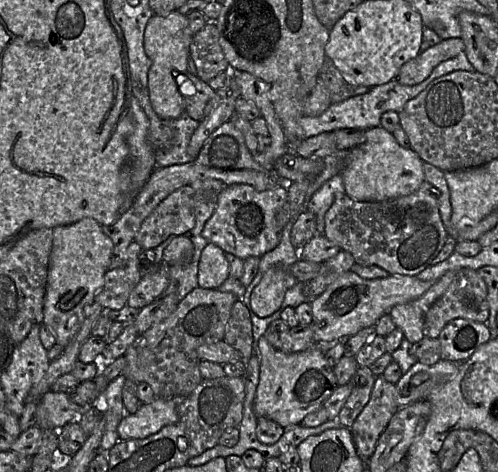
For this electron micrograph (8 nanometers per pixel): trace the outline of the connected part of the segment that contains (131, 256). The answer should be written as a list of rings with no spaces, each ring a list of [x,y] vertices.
[[[132,241],[120,265],[107,270],[104,285],[95,296],[95,302],[105,310],[120,310],[127,304],[131,291],[142,278],[139,270],[142,250],[137,242]]]

